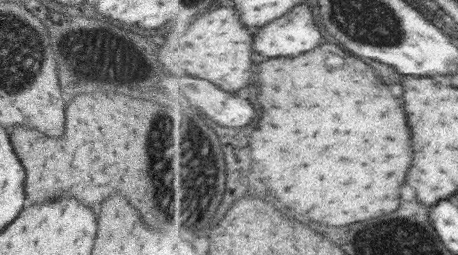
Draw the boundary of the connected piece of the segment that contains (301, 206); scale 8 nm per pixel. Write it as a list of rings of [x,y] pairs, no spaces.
[[[326,44],[320,46],[318,50],[312,50],[310,54],[302,54],[298,58],[278,57],[271,58],[258,64],[258,78],[262,82],[262,100],[263,116],[259,120],[258,127],[252,133],[252,142],[249,146],[252,167],[256,173],[260,172],[260,179],[266,179],[266,182],[272,182],[276,196],[288,204],[290,210],[294,210],[298,216],[306,216],[312,218],[316,222],[328,224],[328,226],[348,226],[348,224],[356,224],[356,222],[364,222],[370,218],[380,218],[386,214],[392,214],[400,208],[402,200],[400,200],[400,190],[406,184],[408,178],[408,170],[412,168],[414,162],[414,148],[412,148],[412,130],[408,126],[408,114],[404,110],[404,100],[396,98],[390,90],[390,86],[386,86],[378,76],[376,70],[366,64],[364,60],[352,56],[352,52],[344,50],[342,46],[336,44]]]

